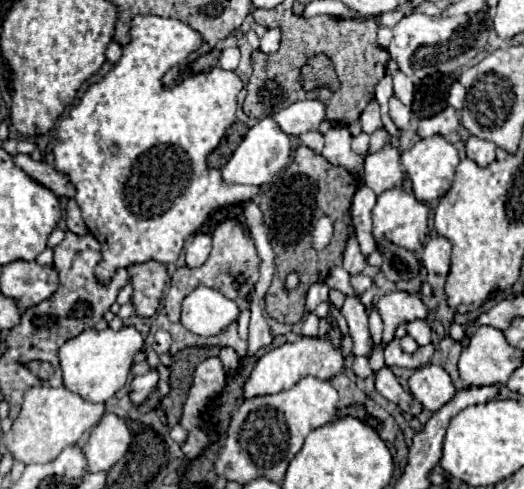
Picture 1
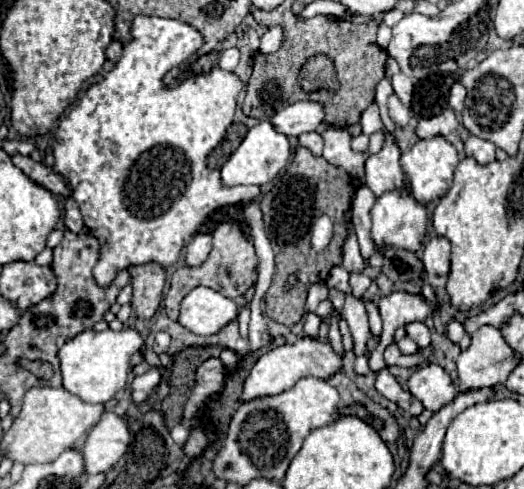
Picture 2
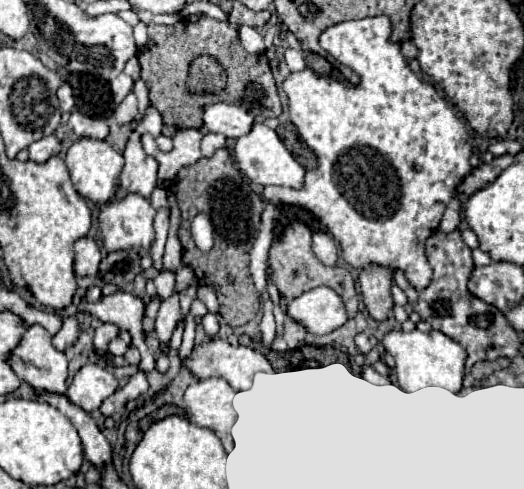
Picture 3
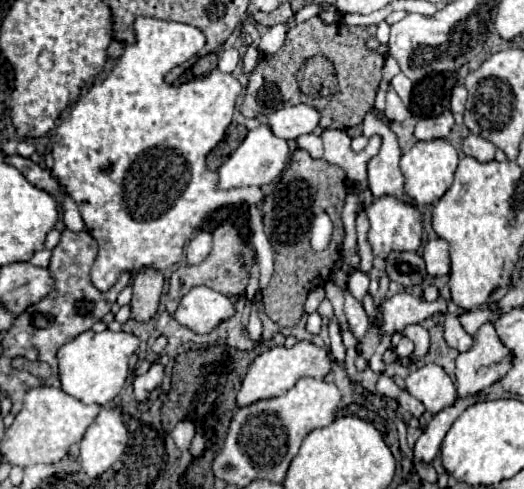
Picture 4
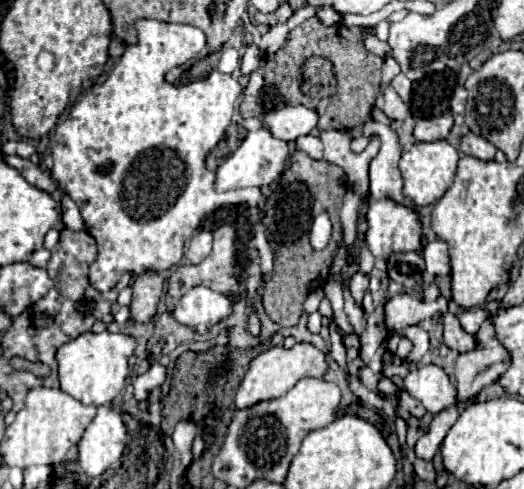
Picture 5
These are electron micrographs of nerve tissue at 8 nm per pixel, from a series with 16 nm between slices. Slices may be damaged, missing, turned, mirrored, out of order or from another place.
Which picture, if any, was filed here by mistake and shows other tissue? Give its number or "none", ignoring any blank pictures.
none

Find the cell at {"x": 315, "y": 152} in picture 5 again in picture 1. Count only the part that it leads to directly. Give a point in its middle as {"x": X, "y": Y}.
{"x": 314, "y": 139}

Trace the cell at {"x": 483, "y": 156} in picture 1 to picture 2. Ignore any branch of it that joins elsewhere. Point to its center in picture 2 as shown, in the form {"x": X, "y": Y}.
{"x": 483, "y": 152}

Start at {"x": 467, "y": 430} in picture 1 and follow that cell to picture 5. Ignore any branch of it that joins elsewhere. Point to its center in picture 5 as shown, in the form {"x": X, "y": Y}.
{"x": 492, "y": 442}

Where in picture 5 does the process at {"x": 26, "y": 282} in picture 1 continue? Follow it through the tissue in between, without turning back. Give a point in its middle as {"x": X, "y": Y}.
{"x": 17, "y": 287}

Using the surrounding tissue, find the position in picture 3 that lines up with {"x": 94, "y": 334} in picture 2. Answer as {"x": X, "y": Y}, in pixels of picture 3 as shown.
{"x": 429, "y": 334}

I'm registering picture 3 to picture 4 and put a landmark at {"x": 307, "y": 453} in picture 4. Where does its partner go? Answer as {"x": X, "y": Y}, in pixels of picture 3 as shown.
{"x": 216, "y": 453}

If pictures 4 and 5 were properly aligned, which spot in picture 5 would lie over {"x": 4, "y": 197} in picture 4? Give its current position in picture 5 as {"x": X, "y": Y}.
{"x": 4, "y": 197}

